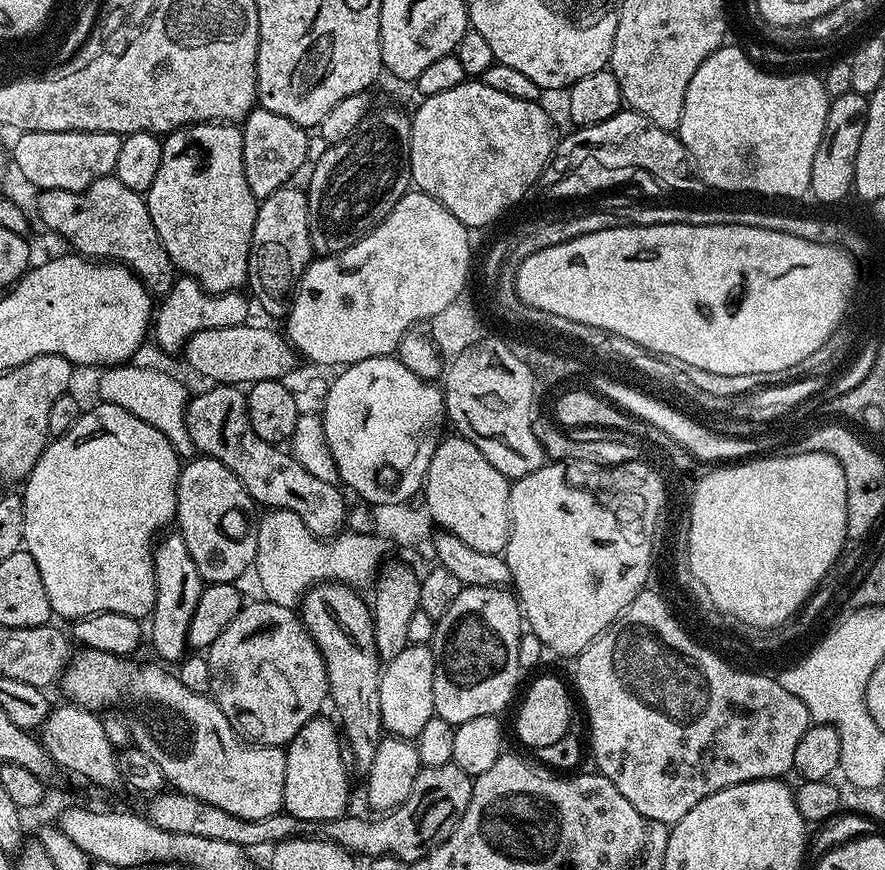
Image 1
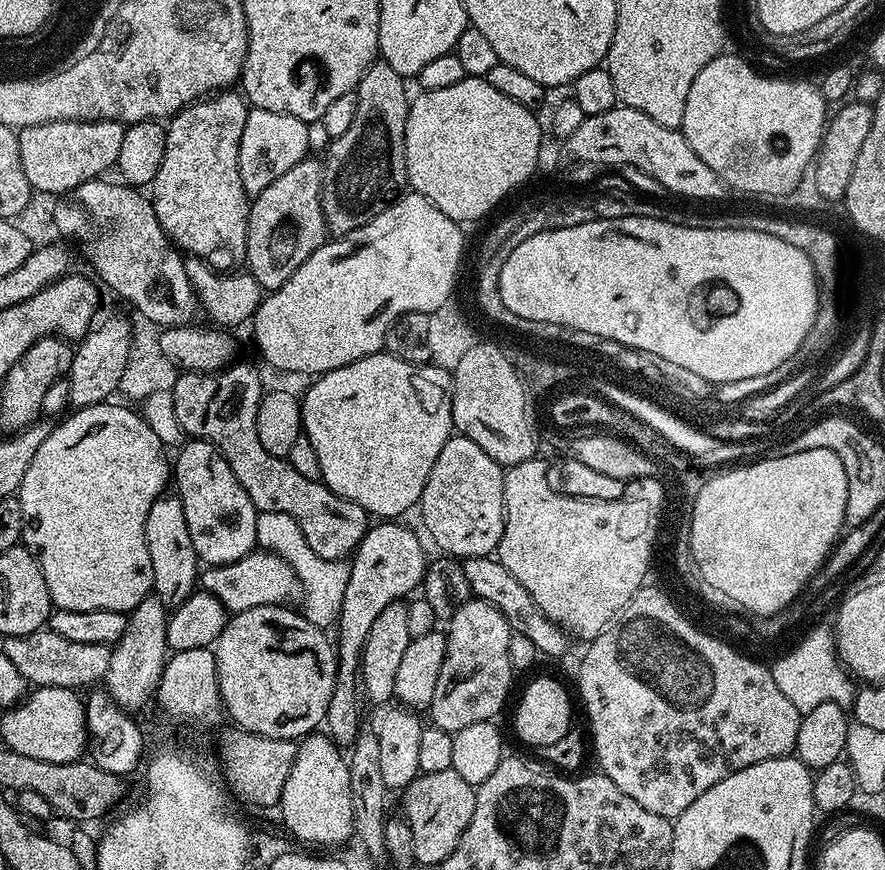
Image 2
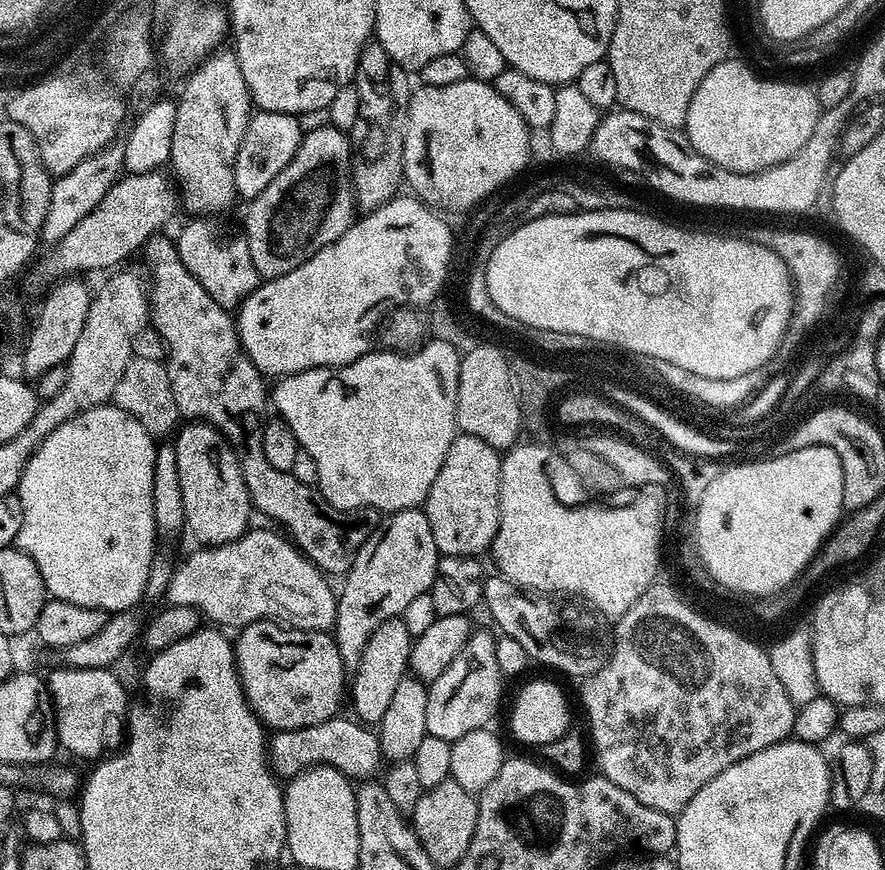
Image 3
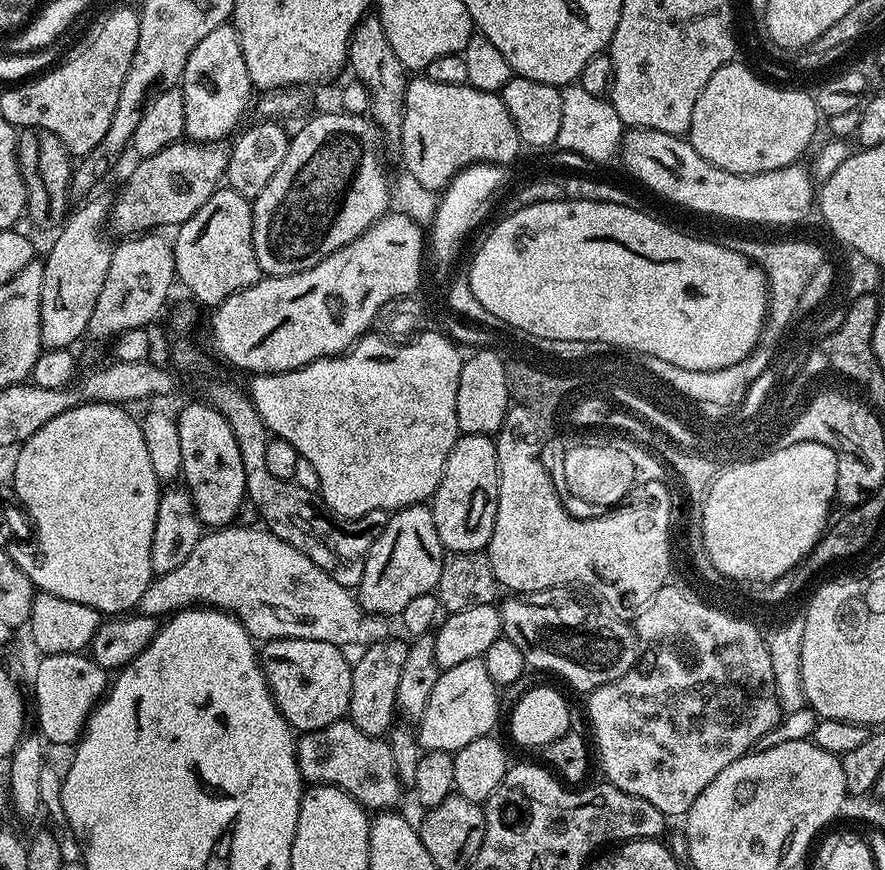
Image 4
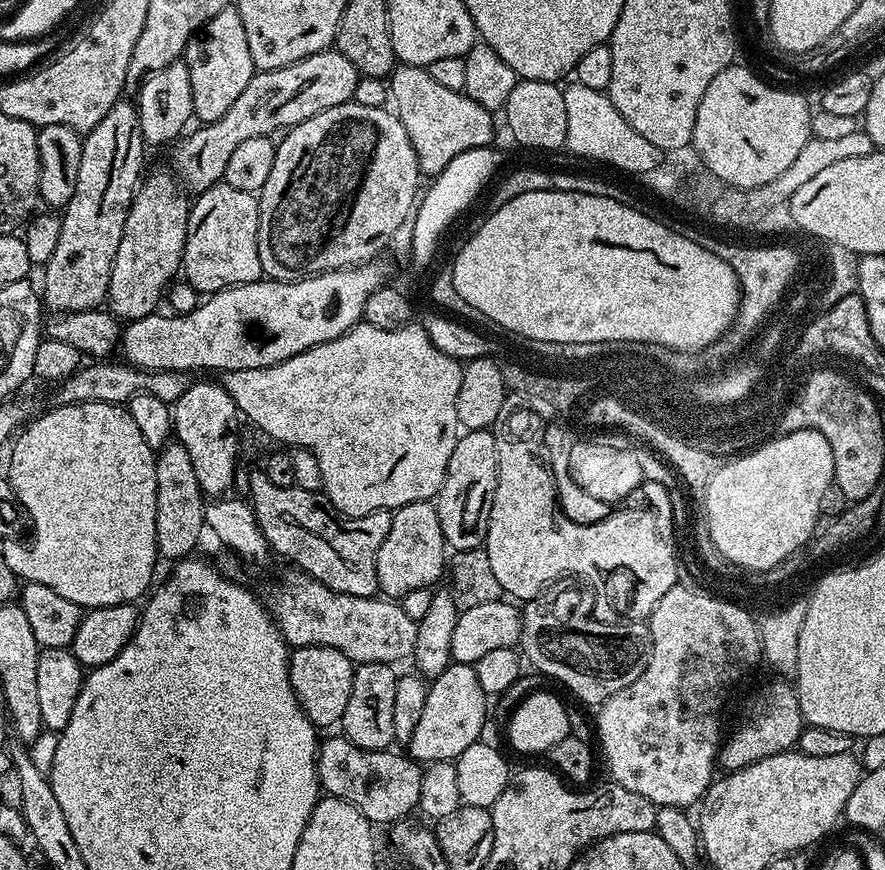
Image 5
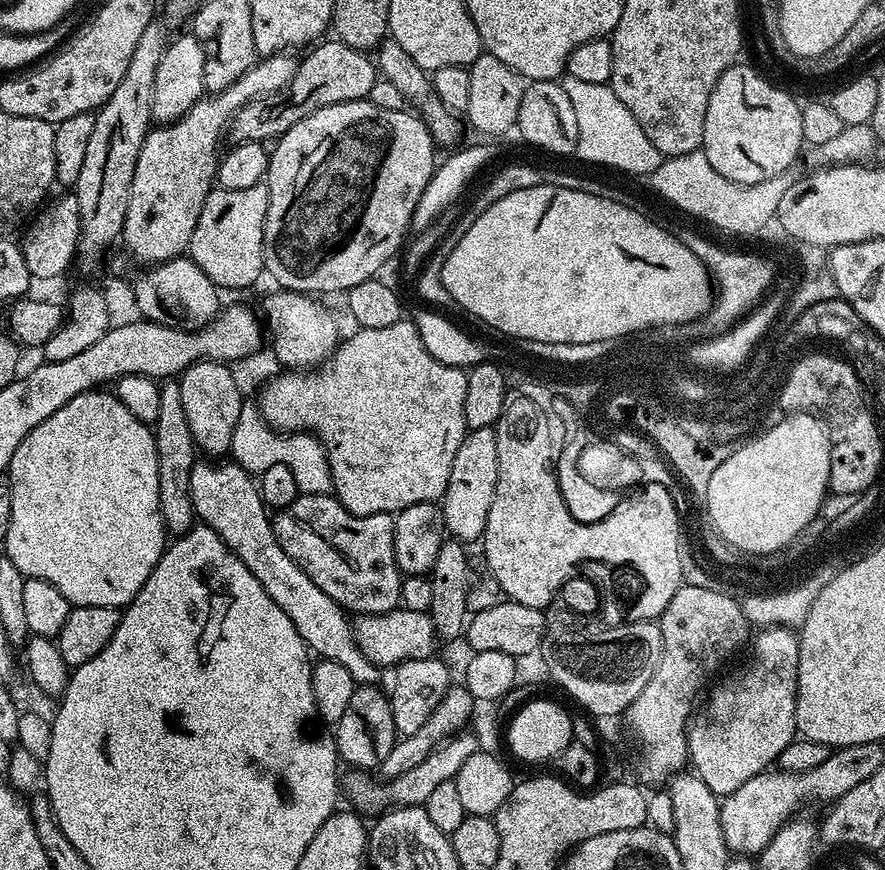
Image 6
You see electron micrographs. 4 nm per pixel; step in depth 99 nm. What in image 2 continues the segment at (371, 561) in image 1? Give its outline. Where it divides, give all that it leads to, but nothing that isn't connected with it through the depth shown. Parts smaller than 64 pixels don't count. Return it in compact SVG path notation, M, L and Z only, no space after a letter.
M281 511L257 513L255 532L257 545L263 551L274 553L294 570L301 586L301 615L304 615L312 625L325 630L335 625L341 612L344 592L349 580L349 563L344 560L324 559L315 554L314 550L310 549L310 544L306 542L302 530L299 529L298 522Z

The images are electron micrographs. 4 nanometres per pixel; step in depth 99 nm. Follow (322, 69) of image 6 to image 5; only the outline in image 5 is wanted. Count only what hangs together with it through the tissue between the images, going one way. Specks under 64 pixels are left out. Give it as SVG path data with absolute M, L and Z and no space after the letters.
M335 50L310 54L288 68L257 71L250 78L250 86L234 98L234 106L230 106L218 122L193 127L175 141L171 149L171 167L175 175L189 193L205 192L223 181L226 162L230 162L234 149L242 142L250 138L271 137L272 132L283 133L295 124L306 122L306 118L314 118L314 114L322 114L322 110L349 103L360 77L354 62Z

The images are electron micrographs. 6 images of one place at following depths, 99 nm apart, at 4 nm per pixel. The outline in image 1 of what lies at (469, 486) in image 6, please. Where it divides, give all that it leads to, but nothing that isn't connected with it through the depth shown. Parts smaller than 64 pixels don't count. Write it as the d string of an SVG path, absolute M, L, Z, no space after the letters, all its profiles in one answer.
M459 434L451 435L441 439L434 458L430 458L422 489L426 511L433 525L462 538L466 546L486 554L503 553L512 525L508 517L509 477L494 470L474 442Z

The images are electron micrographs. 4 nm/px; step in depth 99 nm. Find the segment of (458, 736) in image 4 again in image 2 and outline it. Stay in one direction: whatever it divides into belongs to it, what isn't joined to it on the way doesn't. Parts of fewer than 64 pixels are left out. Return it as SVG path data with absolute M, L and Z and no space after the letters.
M469 598L447 621L446 658L430 709L431 723L453 733L474 722L492 720L504 708L514 673L510 666L510 638L513 631L493 604Z

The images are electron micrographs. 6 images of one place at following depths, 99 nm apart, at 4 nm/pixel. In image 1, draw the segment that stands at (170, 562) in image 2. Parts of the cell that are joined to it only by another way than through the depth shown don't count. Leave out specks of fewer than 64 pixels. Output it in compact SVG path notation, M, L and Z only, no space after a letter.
M178 532L165 533L153 547L152 561L155 570L155 606L148 620L148 640L152 642L161 661L179 661L188 650L188 630L195 607L198 606L205 581L198 574L198 568L185 540Z

